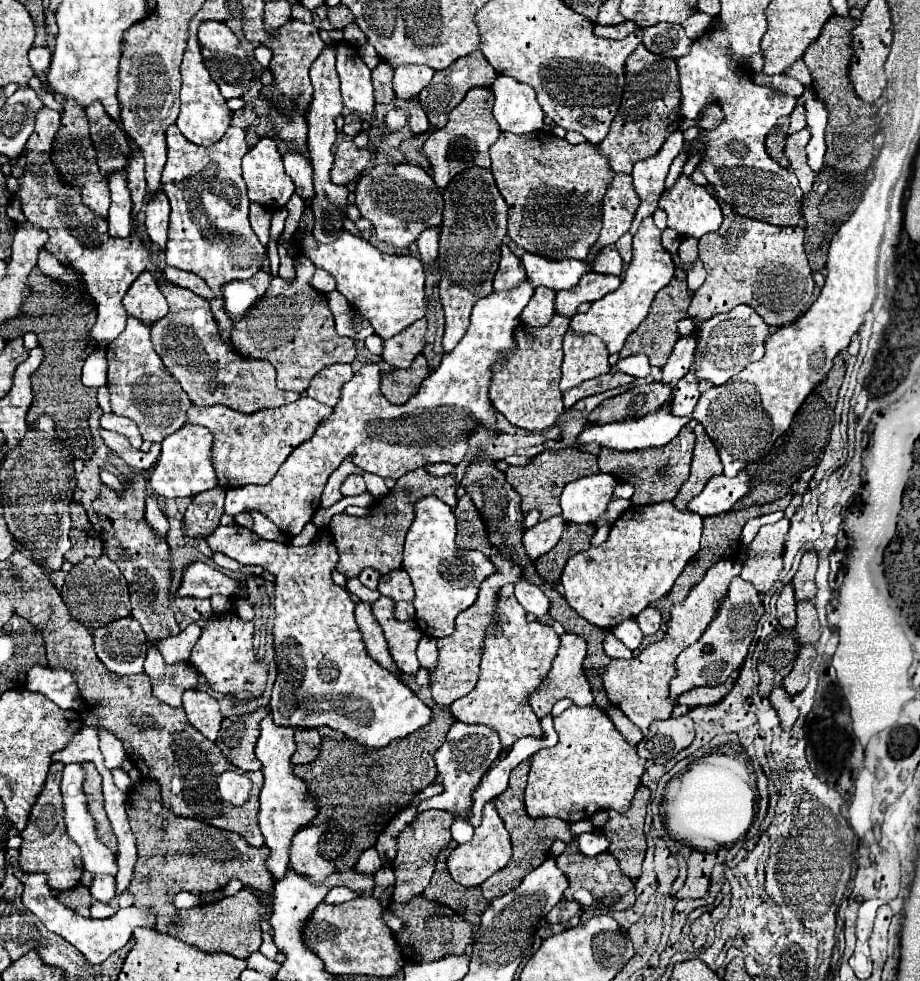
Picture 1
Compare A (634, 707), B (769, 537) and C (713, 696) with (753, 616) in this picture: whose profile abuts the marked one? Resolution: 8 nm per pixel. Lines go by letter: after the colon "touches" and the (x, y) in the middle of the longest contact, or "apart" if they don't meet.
A: touches (697, 640)
B: touches (751, 584)
C: touches (700, 686)

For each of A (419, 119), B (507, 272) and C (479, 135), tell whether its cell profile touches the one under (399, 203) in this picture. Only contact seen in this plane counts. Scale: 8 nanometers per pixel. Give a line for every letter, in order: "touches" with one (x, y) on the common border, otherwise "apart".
A: apart
B: apart
C: touches (434, 182)

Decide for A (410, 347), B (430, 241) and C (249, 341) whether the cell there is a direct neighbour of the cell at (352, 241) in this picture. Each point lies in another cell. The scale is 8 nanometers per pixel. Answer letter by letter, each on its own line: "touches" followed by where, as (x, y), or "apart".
A: touches (403, 328)
B: touches (422, 263)
C: touches (308, 258)

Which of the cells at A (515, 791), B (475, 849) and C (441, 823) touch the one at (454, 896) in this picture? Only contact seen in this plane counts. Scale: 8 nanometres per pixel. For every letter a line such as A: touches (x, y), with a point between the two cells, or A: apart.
A: touches (483, 896)
B: touches (452, 877)
C: touches (434, 867)

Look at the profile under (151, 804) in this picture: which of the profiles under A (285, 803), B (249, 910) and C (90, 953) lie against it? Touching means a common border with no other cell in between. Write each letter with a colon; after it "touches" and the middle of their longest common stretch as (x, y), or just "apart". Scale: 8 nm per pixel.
A: touches (266, 861)
B: touches (174, 921)
C: touches (151, 911)

